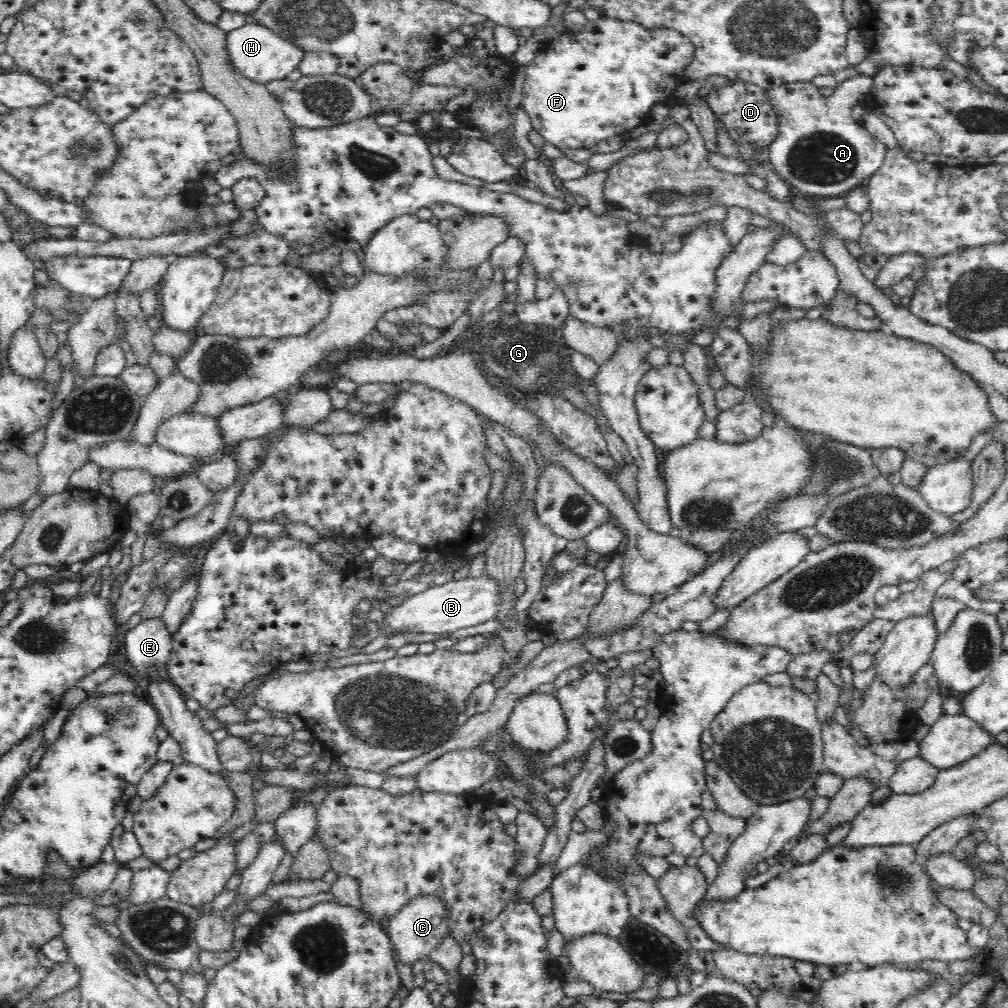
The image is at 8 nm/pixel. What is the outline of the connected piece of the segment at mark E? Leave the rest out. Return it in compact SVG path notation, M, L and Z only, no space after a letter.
M160 619L147 620L126 632L125 649L132 668L151 677L166 672L172 641Z

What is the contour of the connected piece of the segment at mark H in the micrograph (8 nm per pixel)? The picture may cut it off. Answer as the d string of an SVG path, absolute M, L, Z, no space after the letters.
M246 24L240 28L224 32L225 55L229 60L228 66L236 71L241 78L248 82L267 85L275 80L284 80L286 76L302 61L304 52L294 44L282 40L272 34L268 28L262 28L256 24Z

